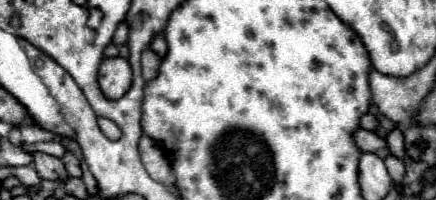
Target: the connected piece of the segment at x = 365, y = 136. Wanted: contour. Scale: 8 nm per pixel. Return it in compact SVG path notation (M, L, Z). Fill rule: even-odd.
M358 128L354 132L354 142L356 142L360 152L372 152L372 154L376 154L380 158L386 158L390 154L388 148L386 148L386 142L380 136L376 136L374 132L370 132L370 130Z

